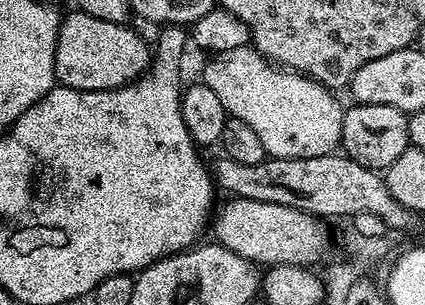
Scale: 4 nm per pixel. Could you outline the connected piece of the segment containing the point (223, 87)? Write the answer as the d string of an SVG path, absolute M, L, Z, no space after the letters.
M254 46L229 49L216 54L201 75L202 82L217 93L228 116L245 121L261 137L268 156L272 159L308 159L330 155L342 144L344 104L335 100L336 92L322 87L317 81L276 67Z

